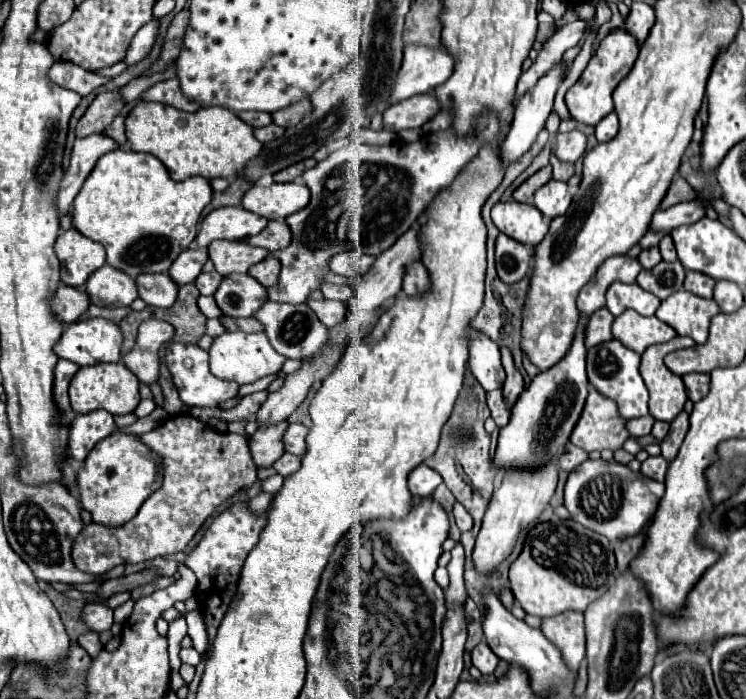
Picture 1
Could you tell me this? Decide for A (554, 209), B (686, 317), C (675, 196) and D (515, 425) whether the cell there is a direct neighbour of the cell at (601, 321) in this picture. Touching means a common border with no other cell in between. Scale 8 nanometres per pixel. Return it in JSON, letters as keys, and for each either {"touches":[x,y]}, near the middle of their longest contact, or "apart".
{"A":"apart","B":"apart","C":"apart","D":{"touches":[584,332]}}

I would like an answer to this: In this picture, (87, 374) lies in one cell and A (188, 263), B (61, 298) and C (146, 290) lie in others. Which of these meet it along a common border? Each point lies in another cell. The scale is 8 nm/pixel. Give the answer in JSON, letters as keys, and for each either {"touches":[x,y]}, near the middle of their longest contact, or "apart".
{"A":"apart","B":"apart","C":"apart"}

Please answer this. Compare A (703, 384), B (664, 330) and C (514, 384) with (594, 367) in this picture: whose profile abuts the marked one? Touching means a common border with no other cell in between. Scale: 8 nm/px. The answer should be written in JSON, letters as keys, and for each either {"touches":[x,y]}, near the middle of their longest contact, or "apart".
{"A":"apart","B":{"touches":[627,346]},"C":"apart"}

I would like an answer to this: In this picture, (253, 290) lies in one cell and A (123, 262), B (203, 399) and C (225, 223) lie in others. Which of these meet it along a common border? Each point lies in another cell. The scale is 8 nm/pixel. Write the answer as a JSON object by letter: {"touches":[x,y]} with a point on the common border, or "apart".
{"A":"apart","B":"apart","C":"apart"}

